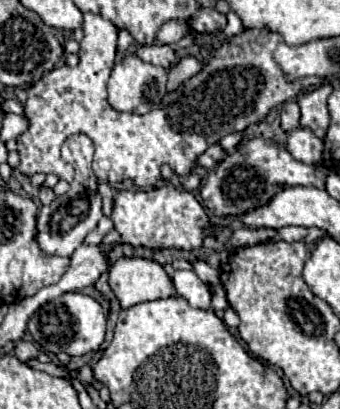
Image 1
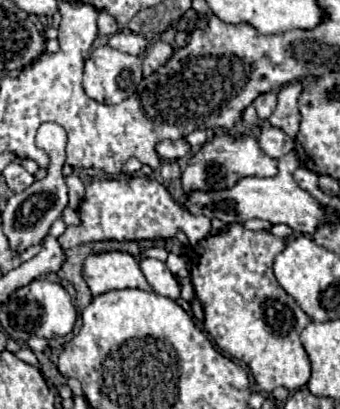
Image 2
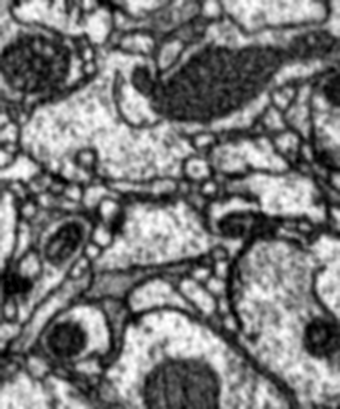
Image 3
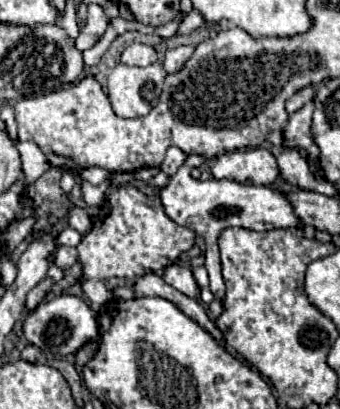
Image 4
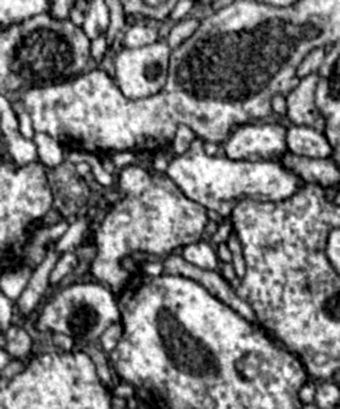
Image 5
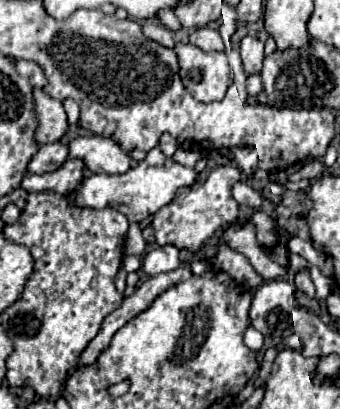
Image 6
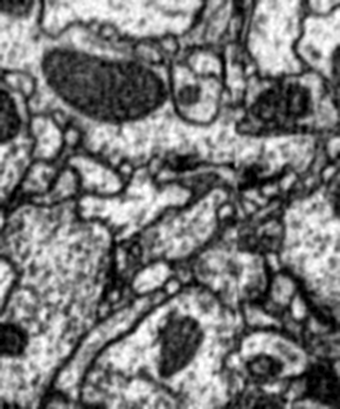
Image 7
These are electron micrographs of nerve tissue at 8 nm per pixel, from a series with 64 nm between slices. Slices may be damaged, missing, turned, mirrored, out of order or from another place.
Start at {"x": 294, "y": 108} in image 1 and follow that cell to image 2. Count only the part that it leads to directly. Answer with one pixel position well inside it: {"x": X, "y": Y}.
{"x": 266, "y": 104}

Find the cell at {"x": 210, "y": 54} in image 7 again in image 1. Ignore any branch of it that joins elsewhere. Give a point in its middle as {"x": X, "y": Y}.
{"x": 157, "y": 54}

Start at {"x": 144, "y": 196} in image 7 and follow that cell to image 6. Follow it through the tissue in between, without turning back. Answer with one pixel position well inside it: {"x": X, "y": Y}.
{"x": 146, "y": 187}

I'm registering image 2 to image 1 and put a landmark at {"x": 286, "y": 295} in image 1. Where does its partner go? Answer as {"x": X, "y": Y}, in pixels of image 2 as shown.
{"x": 255, "y": 288}

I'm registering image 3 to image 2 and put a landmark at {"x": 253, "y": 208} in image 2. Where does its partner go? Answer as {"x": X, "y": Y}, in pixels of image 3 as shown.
{"x": 273, "y": 204}

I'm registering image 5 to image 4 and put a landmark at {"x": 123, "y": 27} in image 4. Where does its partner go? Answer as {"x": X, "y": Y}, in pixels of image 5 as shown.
{"x": 126, "y": 8}

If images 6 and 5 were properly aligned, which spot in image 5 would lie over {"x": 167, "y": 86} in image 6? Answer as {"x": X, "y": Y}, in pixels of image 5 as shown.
{"x": 179, "y": 81}

